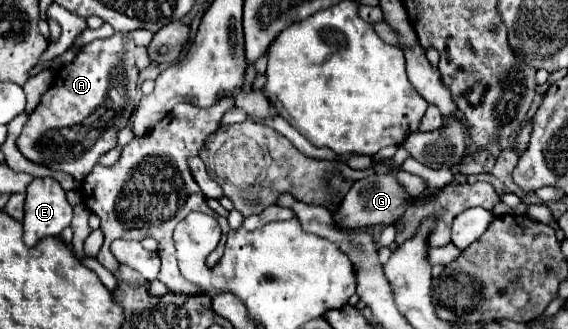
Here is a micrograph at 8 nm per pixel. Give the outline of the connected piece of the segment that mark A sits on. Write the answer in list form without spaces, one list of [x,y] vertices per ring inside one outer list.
[[[114,33],[110,39],[96,39],[88,43],[70,65],[62,67],[60,69],[62,73],[58,75],[58,83],[54,83],[46,91],[40,105],[26,121],[22,135],[18,137],[20,153],[34,163],[50,167],[54,171],[70,173],[74,179],[82,181],[90,173],[90,169],[98,163],[98,157],[116,147],[118,131],[128,125],[130,113],[134,113],[134,107],[138,107],[138,99],[136,99],[138,67],[134,65],[134,57],[132,57],[134,47],[136,45],[132,43],[130,35]]]

